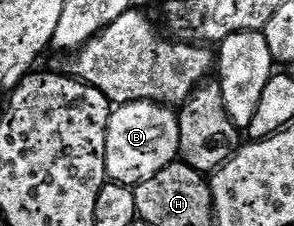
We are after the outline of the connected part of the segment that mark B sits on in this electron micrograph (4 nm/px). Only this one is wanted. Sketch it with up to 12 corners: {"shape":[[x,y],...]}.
{"shape":[[115,106],[106,178],[135,188],[179,158],[173,106]]}

